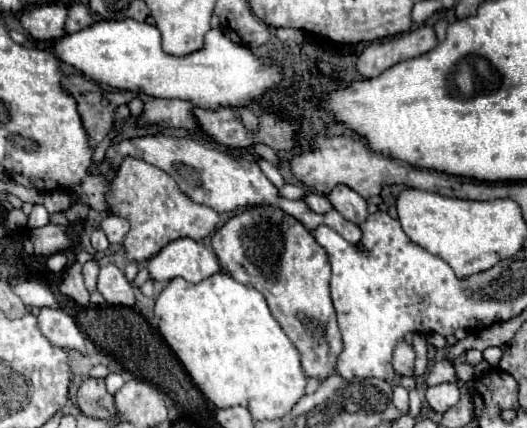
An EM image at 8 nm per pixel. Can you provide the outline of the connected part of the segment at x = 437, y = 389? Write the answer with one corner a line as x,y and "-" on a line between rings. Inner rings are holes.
439,384
427,388
427,402
435,412
447,412
449,404
459,402
459,388
455,384

